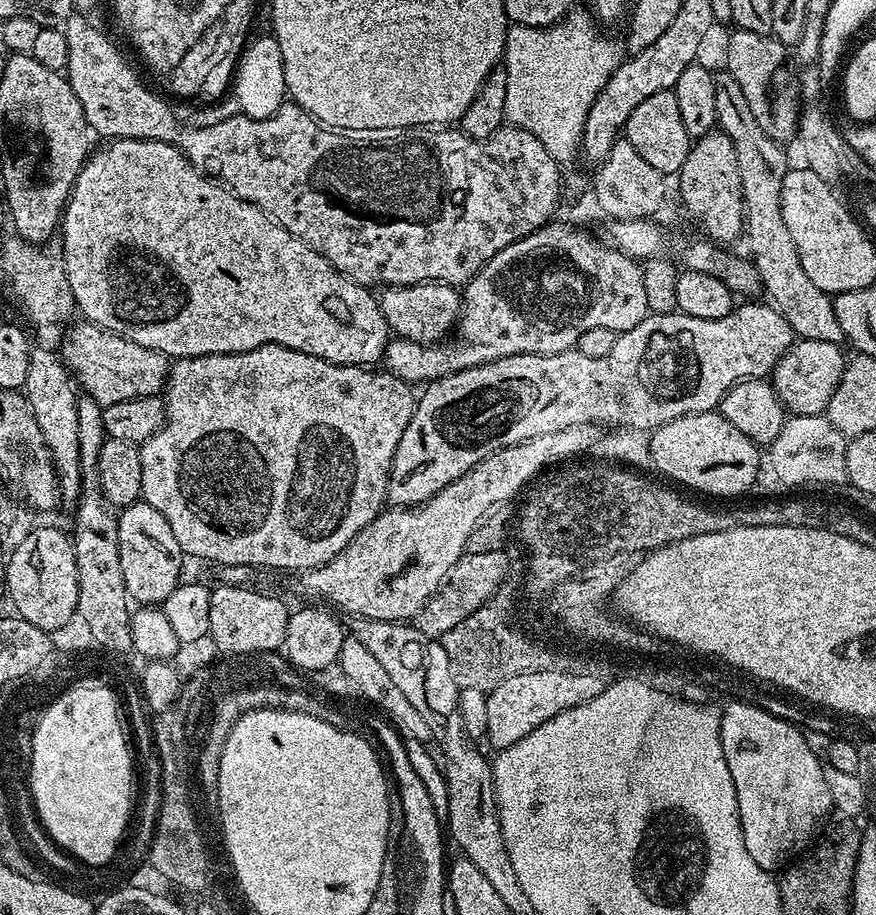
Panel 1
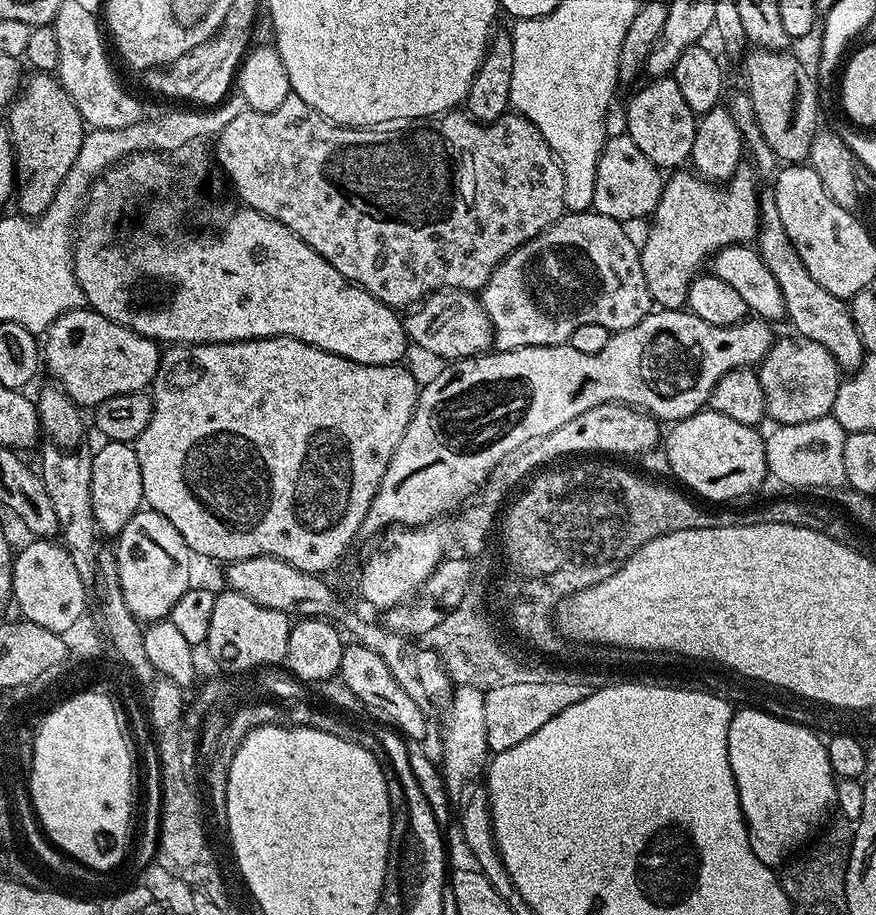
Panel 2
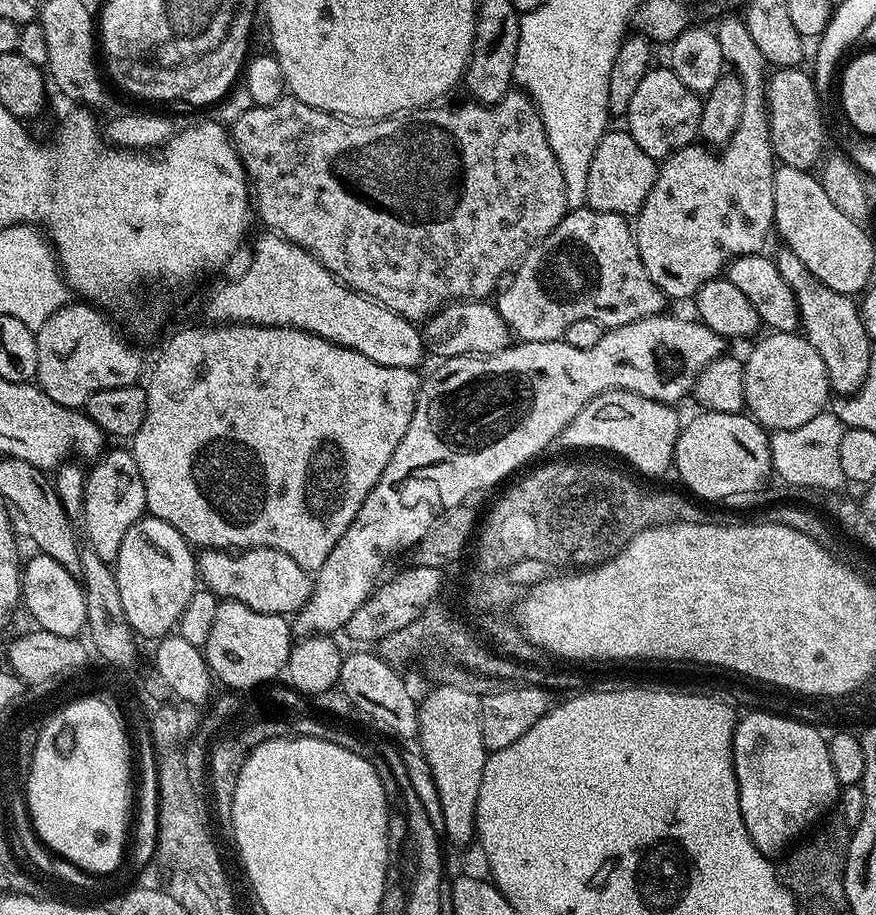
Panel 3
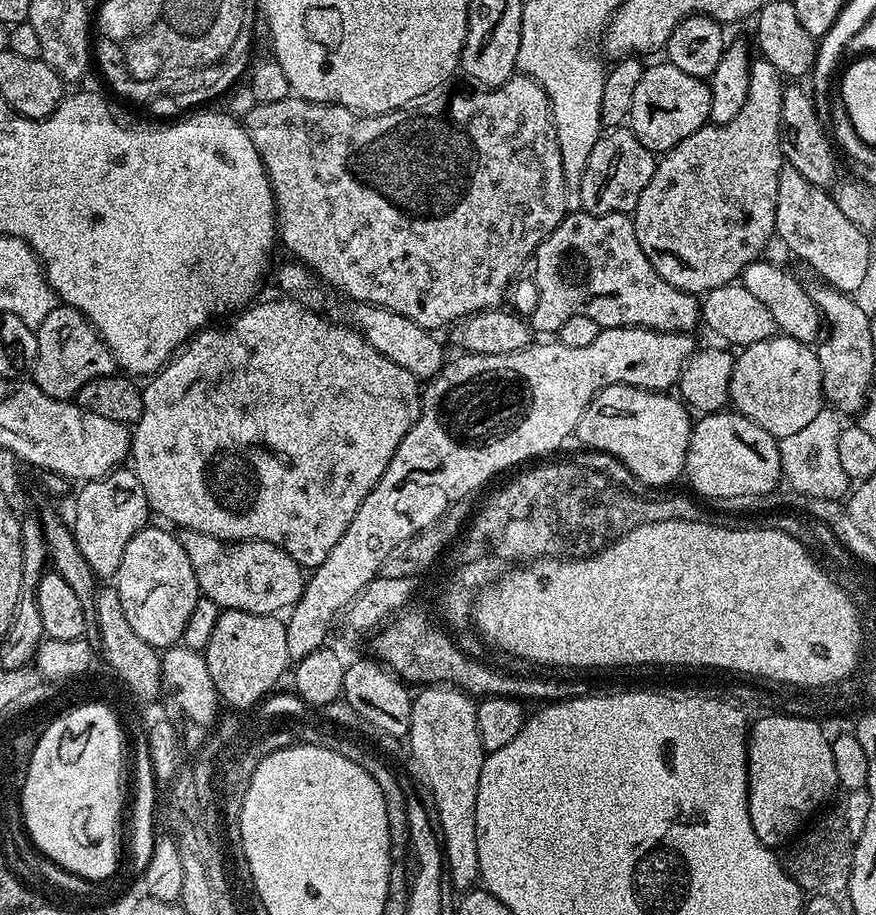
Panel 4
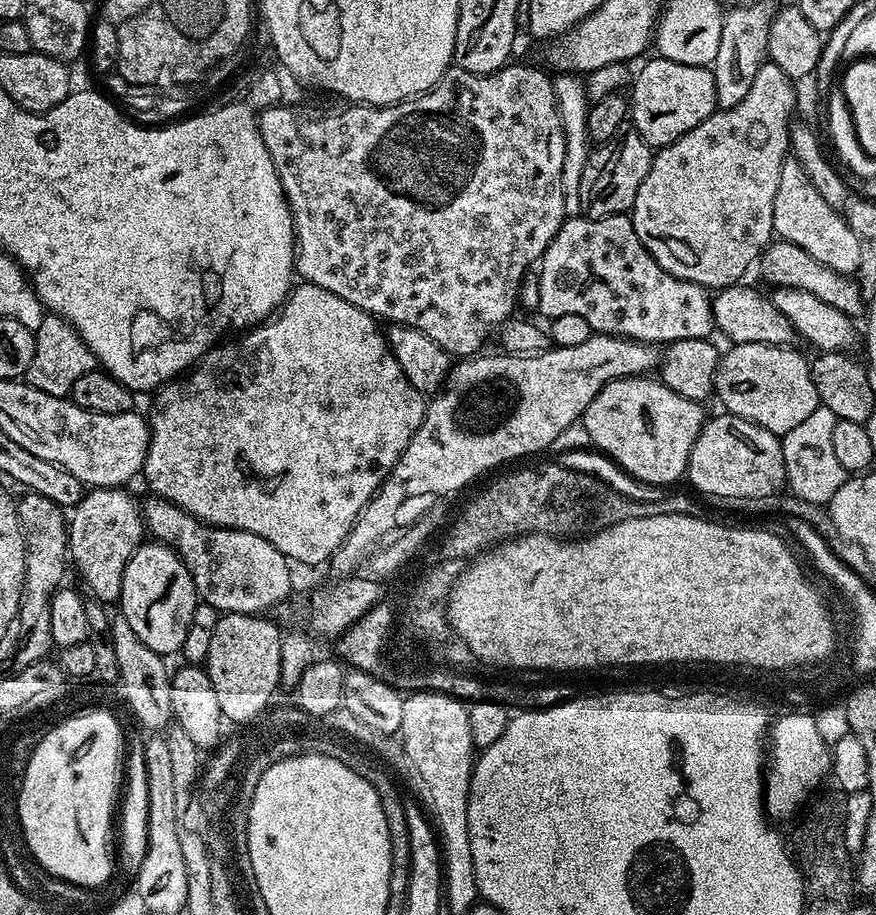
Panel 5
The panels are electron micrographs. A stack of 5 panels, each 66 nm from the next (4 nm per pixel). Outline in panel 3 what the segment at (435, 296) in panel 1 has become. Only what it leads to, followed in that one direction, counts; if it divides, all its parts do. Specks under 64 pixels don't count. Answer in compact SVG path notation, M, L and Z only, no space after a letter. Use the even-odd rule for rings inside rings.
M482 300L449 302L440 311L428 317L422 328L427 351L439 358L450 356L493 356L506 350L514 337L495 303Z

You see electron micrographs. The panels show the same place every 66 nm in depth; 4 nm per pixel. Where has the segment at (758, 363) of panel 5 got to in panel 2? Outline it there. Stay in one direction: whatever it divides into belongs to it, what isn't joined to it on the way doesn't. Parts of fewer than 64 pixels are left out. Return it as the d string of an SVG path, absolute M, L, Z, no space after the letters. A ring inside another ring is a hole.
M789 334L785 340L777 339L773 343L772 349L758 365L758 375L765 413L773 416L776 424L793 424L832 414L842 370L826 346L818 346L818 342L810 342L810 338L805 336Z

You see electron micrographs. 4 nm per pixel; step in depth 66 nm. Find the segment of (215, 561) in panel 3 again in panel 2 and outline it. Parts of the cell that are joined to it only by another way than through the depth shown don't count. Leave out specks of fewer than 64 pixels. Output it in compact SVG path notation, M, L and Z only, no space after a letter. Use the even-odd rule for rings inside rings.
M255 556L245 560L233 560L227 565L227 587L234 592L246 594L258 606L266 606L270 610L287 612L292 618L319 618L339 626L357 644L366 646L366 650L374 650L386 666L390 666L390 674L418 702L418 706L426 714L431 713L431 708L443 710L452 700L454 685L440 661L439 655L432 649L424 647L415 639L403 636L398 632L391 632L383 623L375 624L356 612L351 612L342 601L336 597L336 592L324 581L320 574L303 572L290 562L279 560L273 556Z

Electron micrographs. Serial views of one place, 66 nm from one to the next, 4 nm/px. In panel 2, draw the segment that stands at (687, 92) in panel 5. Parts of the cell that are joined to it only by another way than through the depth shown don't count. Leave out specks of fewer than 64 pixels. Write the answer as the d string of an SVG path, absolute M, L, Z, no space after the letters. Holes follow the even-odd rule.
M671 75L652 78L645 88L640 88L628 104L628 128L626 135L661 170L676 170L689 163L694 146L694 134L698 116L686 104L678 90L678 82Z

